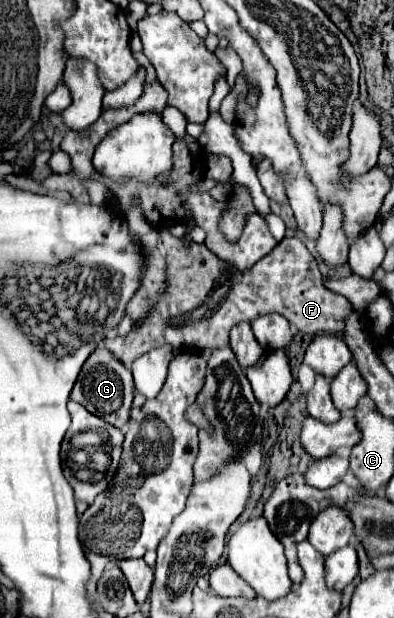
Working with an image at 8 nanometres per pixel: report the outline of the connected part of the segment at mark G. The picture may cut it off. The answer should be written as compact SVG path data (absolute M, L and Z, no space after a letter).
M98 346L90 354L90 358L84 362L82 372L80 372L80 376L72 388L70 398L74 402L82 404L92 414L104 418L108 424L122 428L130 420L130 406L132 406L132 398L134 398L132 374L116 356L110 354L110 350L106 350L104 346Z

